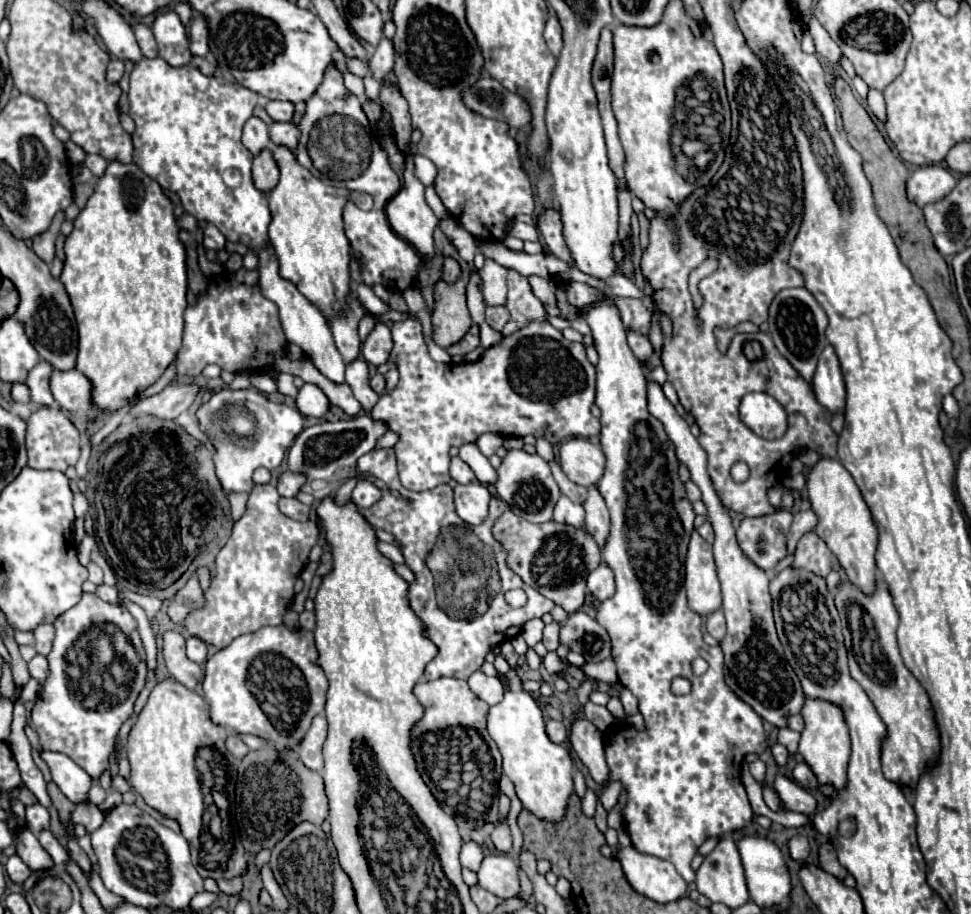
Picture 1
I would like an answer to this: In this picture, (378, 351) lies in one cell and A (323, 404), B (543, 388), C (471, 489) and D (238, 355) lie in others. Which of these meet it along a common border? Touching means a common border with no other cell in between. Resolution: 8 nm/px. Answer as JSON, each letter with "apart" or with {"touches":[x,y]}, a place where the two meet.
{"A":"apart","B":{"touches":[392,340]},"C":"apart","D":"apart"}

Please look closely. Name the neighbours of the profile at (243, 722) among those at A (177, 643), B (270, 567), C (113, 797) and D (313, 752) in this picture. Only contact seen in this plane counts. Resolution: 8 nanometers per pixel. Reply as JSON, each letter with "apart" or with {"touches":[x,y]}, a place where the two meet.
{"A":{"touches":[203,676]},"B":{"touches":[248,633]},"C":"apart","D":{"touches":[309,728]}}

